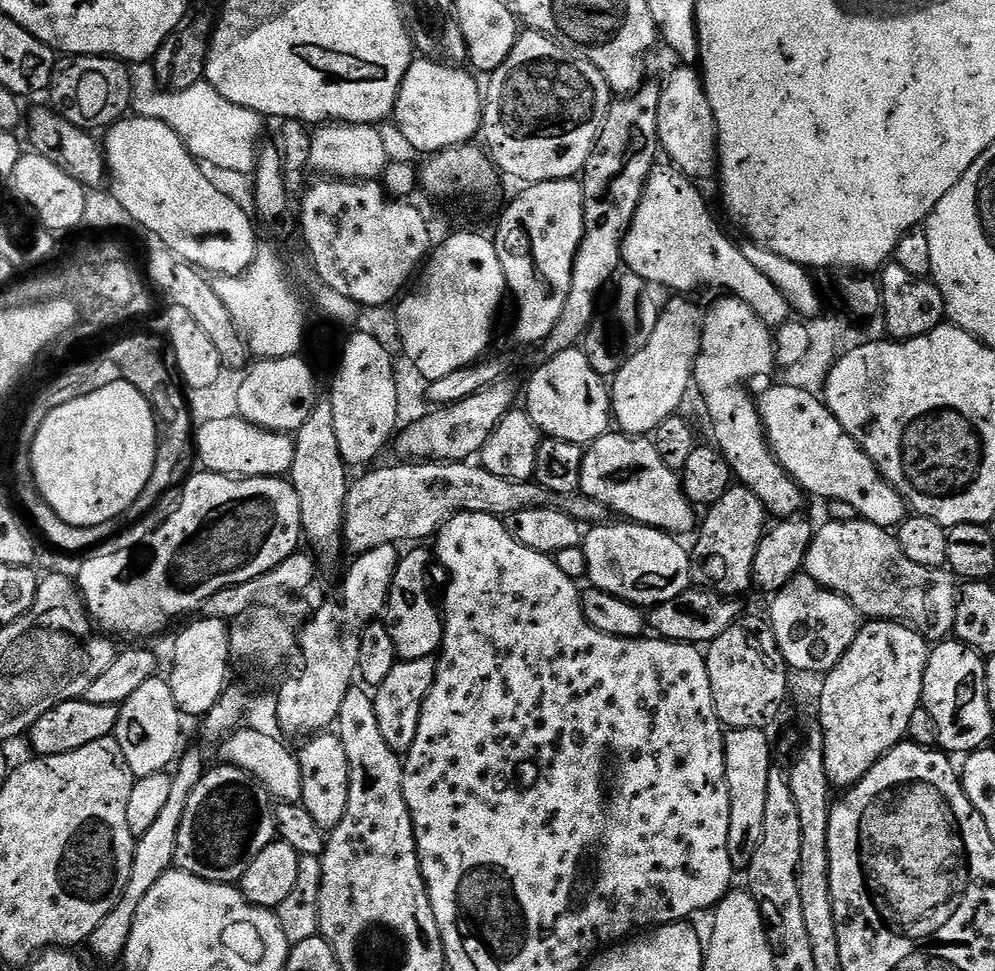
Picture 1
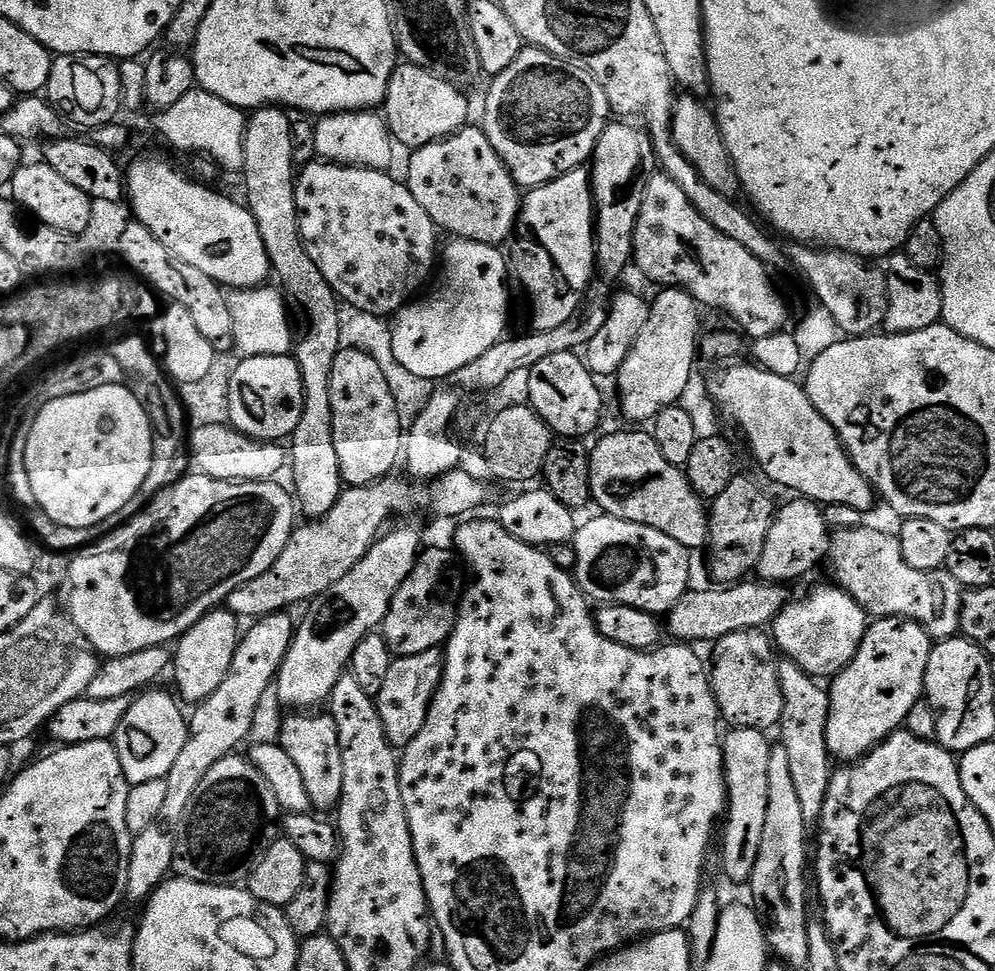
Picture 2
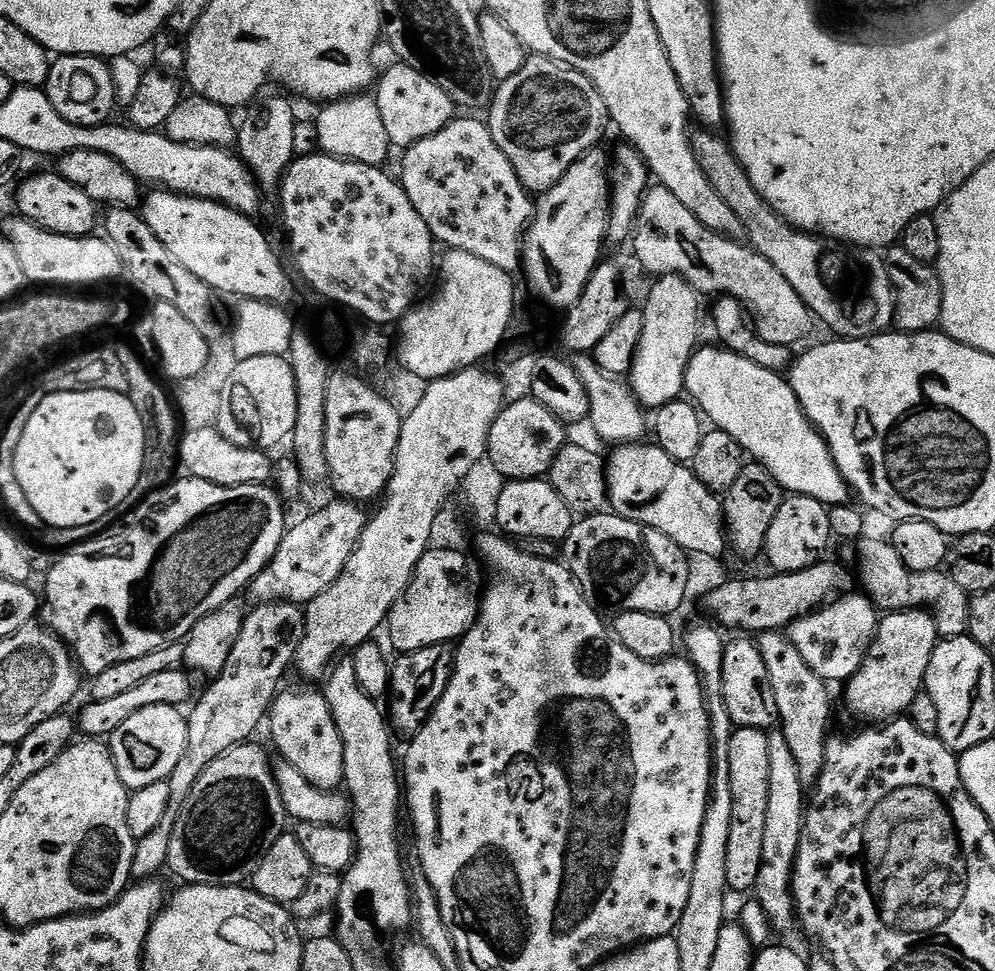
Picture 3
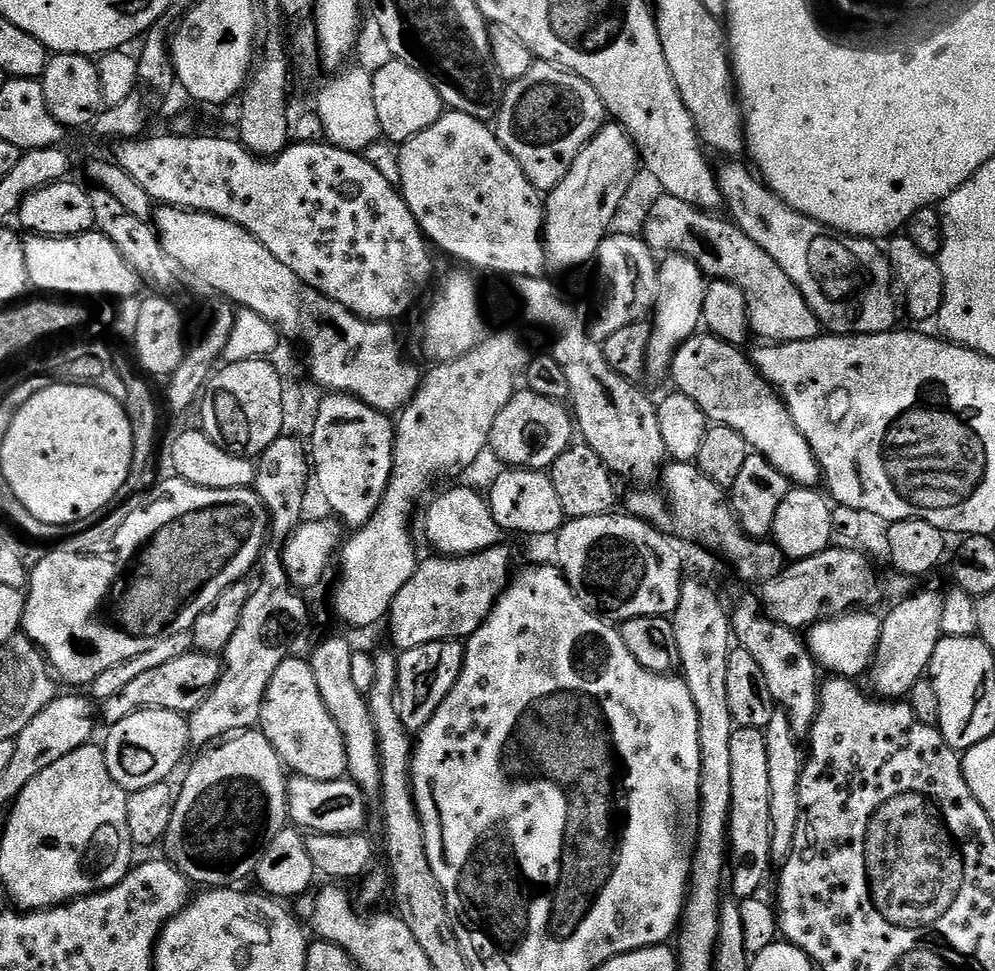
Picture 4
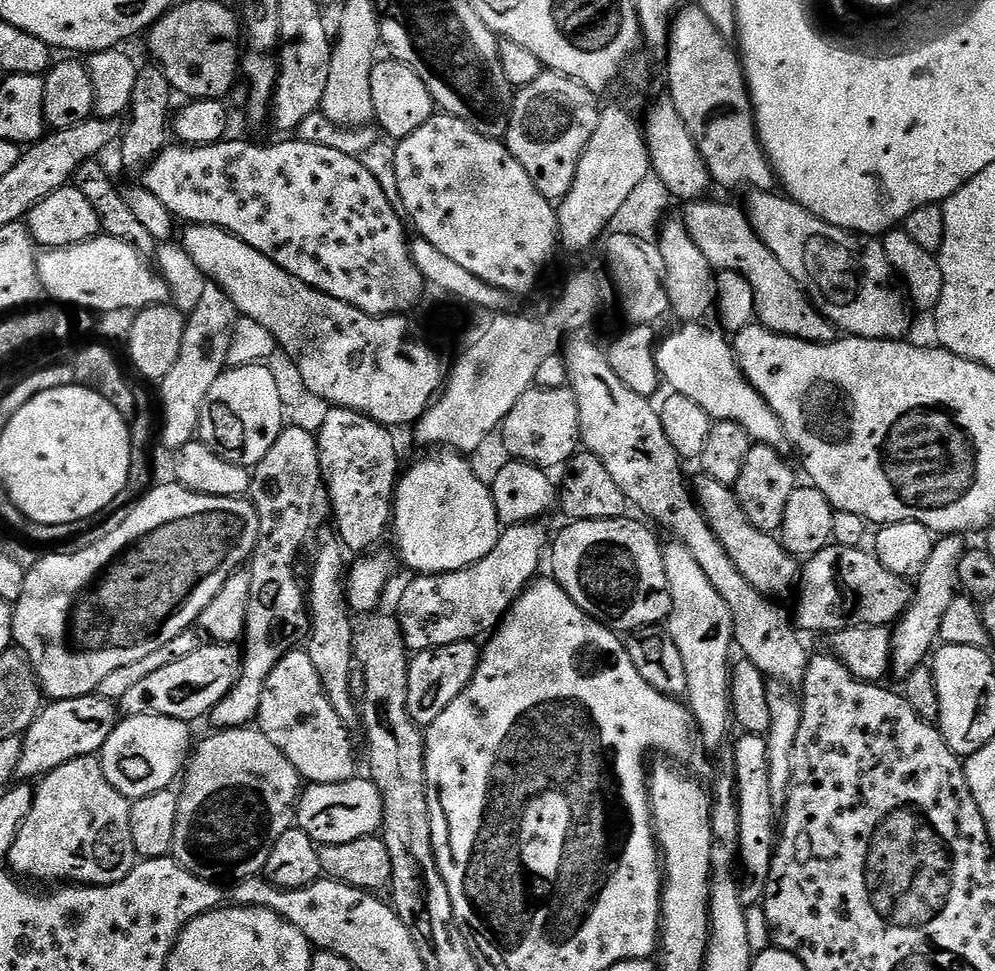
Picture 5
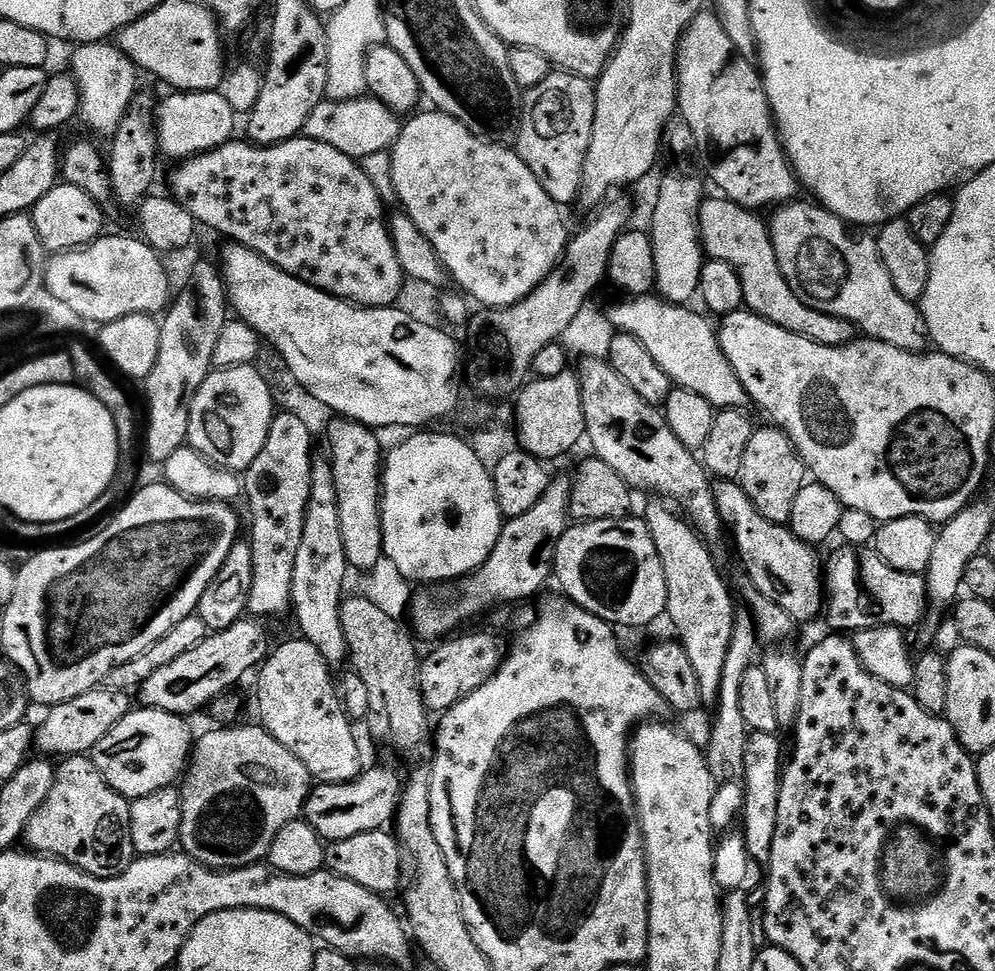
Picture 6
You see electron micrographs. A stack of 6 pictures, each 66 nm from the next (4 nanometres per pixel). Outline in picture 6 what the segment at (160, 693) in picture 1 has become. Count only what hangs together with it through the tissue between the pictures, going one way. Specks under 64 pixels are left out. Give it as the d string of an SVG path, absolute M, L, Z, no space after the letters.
M137 707L122 717L102 742L98 742L91 753L92 760L111 788L129 801L154 794L154 790L173 787L187 769L194 747L194 735L188 729L188 723L182 716Z

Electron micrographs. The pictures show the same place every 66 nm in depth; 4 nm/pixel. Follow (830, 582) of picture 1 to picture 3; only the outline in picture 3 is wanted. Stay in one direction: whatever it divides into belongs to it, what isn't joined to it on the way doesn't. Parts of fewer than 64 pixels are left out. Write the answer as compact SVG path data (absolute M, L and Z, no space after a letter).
M864 538L855 545L856 564L860 567L860 584L869 600L877 609L885 613L905 612L908 608L931 609L934 607L936 618L936 631L941 637L962 636L968 631L970 606L972 605L970 593L962 590L958 582L947 571L915 572L898 558L898 550L887 539L868 540Z

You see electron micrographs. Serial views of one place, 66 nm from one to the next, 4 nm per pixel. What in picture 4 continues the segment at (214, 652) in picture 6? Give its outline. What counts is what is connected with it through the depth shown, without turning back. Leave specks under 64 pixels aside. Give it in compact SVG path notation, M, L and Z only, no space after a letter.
M193 650L182 658L174 658L174 662L165 662L164 665L134 678L114 698L103 701L102 720L105 725L111 726L122 722L122 718L130 718L130 714L150 710L170 710L181 714L191 714L195 708L202 706L206 698L220 681L222 660L219 655Z

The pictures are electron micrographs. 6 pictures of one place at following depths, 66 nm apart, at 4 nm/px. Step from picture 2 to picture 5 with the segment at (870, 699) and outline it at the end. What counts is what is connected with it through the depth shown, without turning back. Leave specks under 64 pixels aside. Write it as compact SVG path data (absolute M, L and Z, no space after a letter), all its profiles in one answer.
M944 534L933 543L930 558L915 581L912 602L891 629L891 671L897 672L900 678L907 677L908 673L925 667L926 661L933 655L934 649L937 647L942 622L946 618L946 610L950 610L960 588L958 566L966 551L964 540L965 537L960 534Z

